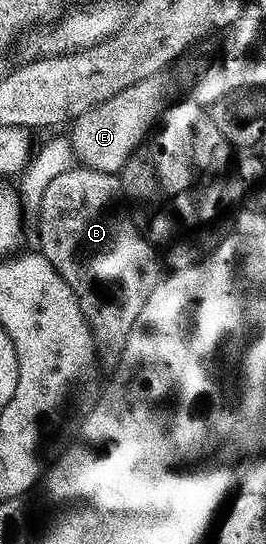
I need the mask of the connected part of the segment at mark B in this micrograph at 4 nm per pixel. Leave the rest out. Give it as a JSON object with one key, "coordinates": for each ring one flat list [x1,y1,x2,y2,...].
{"coordinates":[[75,165,48,181,36,222,37,250,68,281,90,327,99,360,105,366,107,363,107,368,117,367,128,333,132,333,144,301,152,297,160,278,160,255,154,252,155,244,140,230,124,202,123,180,118,175]]}

